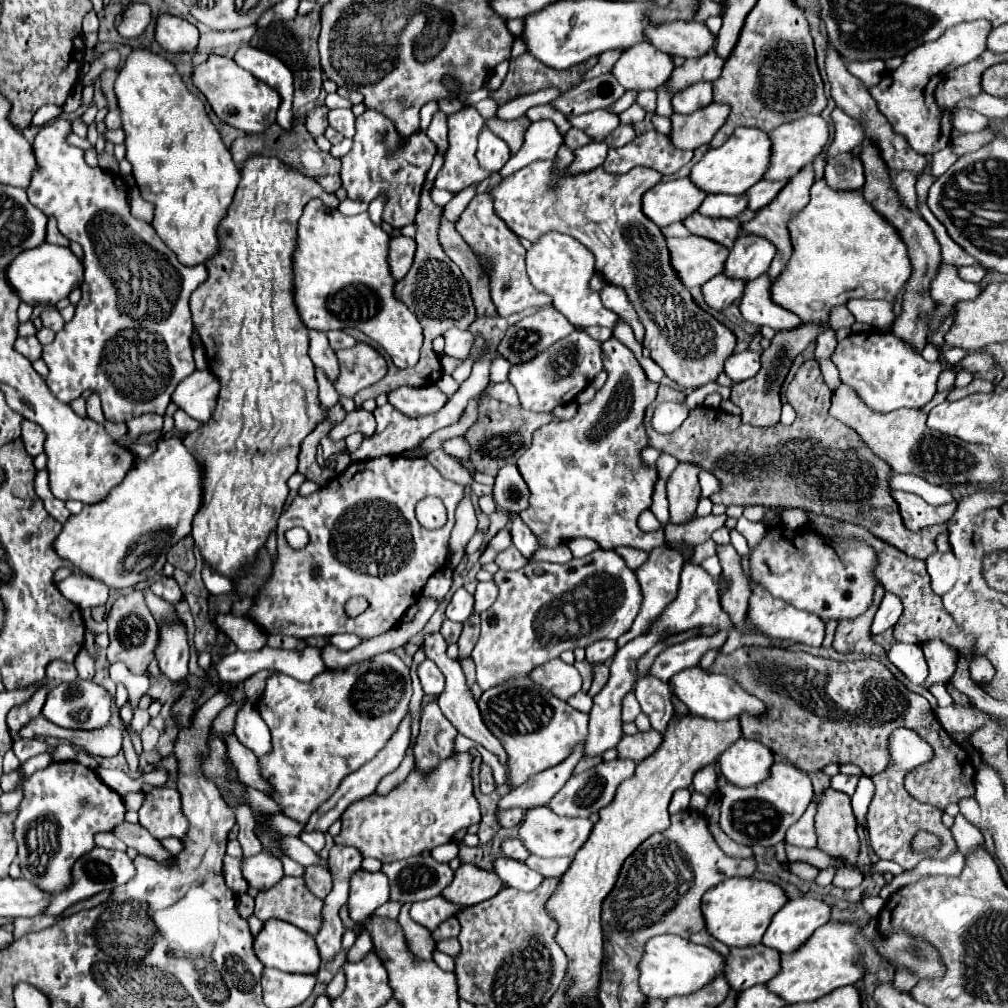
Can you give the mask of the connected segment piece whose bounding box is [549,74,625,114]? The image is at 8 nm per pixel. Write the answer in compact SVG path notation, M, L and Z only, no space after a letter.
M603 74L597 78L585 80L579 86L559 94L549 104L563 114L583 114L597 108L609 108L623 94L625 94L623 86L619 86L619 82L615 82L611 74Z

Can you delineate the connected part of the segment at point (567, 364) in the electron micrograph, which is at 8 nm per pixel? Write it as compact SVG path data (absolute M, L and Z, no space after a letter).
M573 332L567 338L555 342L555 346L551 346L547 354L535 358L535 362L513 366L509 372L509 382L517 388L521 406L525 410L551 412L559 404L573 402L601 370L601 342L595 342L585 332Z

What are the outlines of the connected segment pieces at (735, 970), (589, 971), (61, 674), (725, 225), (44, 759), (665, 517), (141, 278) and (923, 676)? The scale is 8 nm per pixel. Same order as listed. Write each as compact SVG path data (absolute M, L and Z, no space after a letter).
M763 944L731 948L725 962L725 978L737 992L763 984L779 972L779 952Z
M673 716L667 732L663 734L661 746L645 760L637 764L635 776L625 780L613 802L599 810L599 822L595 824L585 846L575 854L571 870L561 878L559 890L549 898L549 912L559 922L557 942L569 956L567 978L571 978L571 988L567 1004L597 1004L597 984L603 960L603 930L601 930L601 904L605 894L615 884L625 858L655 832L663 832L669 826L667 806L675 790L689 788L693 774L713 764L715 758L741 738L739 720L731 718L727 722L715 722L701 716Z
M53 660L47 664L47 680L51 682L71 682L77 678L77 670L73 664L63 660Z
M689 214L683 220L683 226L695 234L709 238L725 248L731 248L741 234L741 222L739 220L727 220L727 218L705 218L701 214Z
M43 752L43 754L33 756L33 758L29 758L27 762L23 762L23 764L19 766L19 770L23 770L23 772L25 772L25 776L29 778L33 772L43 770L43 768L47 768L49 764L51 764L51 754L49 754L49 752Z
M661 478L655 482L651 512L659 518L659 522L661 522L663 526L669 524L669 502L667 502L667 498L665 498L665 482L663 482Z
M55 118L39 128L33 142L39 170L33 174L31 186L27 188L31 204L45 216L53 216L59 232L71 242L81 244L85 252L85 276L81 284L83 296L75 306L75 316L61 332L55 334L55 340L43 348L43 360L49 368L47 386L65 404L71 404L85 390L99 394L103 412L107 414L107 420L113 422L127 422L147 412L163 416L175 386L195 370L189 296L203 282L203 278L207 278L207 268L203 264L191 268L183 266L161 242L153 226L131 214L123 178L111 176L99 166L87 166L83 160L85 152L67 144L69 134L71 122L65 118Z
M895 642L889 650L889 660L913 682L923 684L929 676L929 666L919 644L899 644Z

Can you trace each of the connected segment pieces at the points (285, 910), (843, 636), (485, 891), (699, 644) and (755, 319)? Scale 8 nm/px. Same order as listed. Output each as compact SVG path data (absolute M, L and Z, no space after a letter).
M283 876L279 884L261 890L255 898L255 916L261 922L283 920L307 934L317 934L321 926L323 900L313 896L303 878Z
M877 582L875 586L875 598L873 604L867 608L865 614L853 618L853 620L841 620L835 632L835 640L833 640L833 648L839 652L859 652L859 654L883 654L883 648L879 644L873 642L871 636L871 622L873 616L883 600L885 588L881 582Z
M461 864L455 872L453 882L443 890L443 898L453 904L473 906L497 896L503 888L503 882L497 874L481 870L473 864Z
M719 630L713 636L695 636L691 640L681 642L681 644L669 646L653 662L651 674L669 682L671 674L677 674L679 670L697 666L701 662L703 654L707 654L709 650L719 650L727 642L727 638L729 638L729 632Z
M767 274L755 278L755 282L747 282L739 310L747 322L757 326L771 326L773 330L789 330L801 324L801 318L797 318L793 312L787 312L785 308L771 302Z

